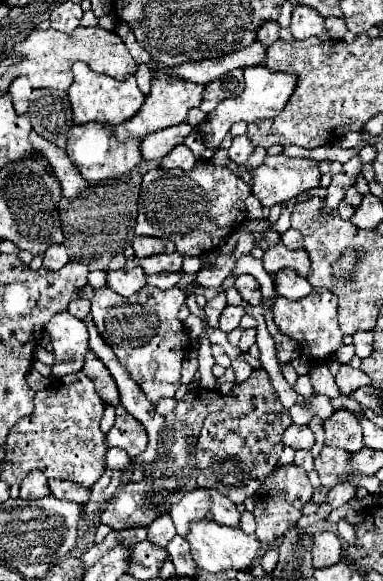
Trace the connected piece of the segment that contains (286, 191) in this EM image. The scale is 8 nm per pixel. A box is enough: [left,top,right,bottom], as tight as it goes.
[250,154,320,206]

